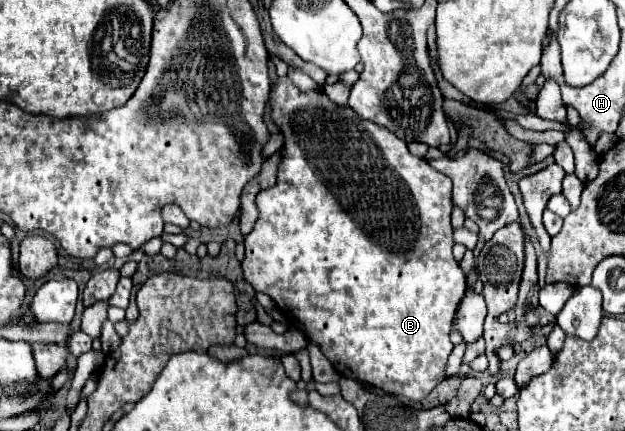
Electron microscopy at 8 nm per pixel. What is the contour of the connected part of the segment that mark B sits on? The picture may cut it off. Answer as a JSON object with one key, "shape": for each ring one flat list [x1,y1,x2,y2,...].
{"shape":[[278,77,270,89,272,89,268,99,270,115,284,135,282,161,276,185,256,195,260,217,254,225,254,231,244,239,246,243,246,257,242,261,244,279,254,287,254,291,272,297,272,301,286,315,286,319,294,327,298,323,298,329,308,337,308,341,314,341,322,349,322,353,330,359,330,363,336,367,340,375,356,379,366,385,374,385,392,395,404,395,408,399,420,401,444,379,446,361,454,347,450,343,450,323,454,319,458,303,466,293,466,277,452,257,452,245,454,245,452,227,450,227,452,181,446,175,432,169,426,163,426,159,414,157,408,151,408,145,400,141,394,133,372,121,362,119,348,105,332,103,322,89,300,91,288,77]]}

